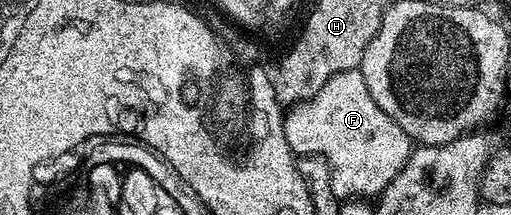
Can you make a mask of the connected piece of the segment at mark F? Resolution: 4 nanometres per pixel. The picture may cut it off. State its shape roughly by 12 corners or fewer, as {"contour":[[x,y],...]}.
{"contour":[[359,70],[291,105],[284,137],[324,156],[338,198],[375,197],[413,141]]}

